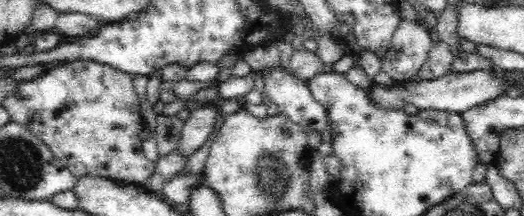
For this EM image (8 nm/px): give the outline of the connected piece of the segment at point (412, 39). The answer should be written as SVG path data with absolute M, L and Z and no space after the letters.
M402 19L390 47L381 58L382 70L395 82L416 80L432 45L429 30L423 24Z

